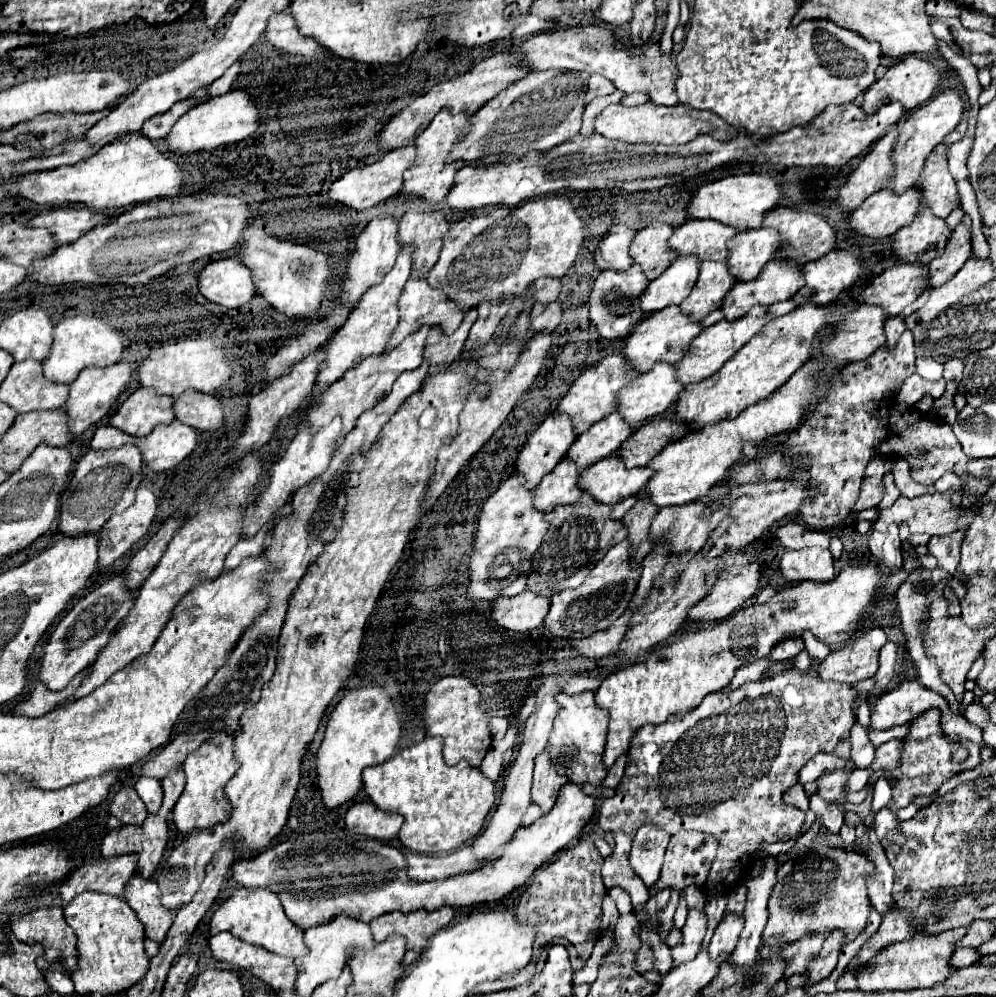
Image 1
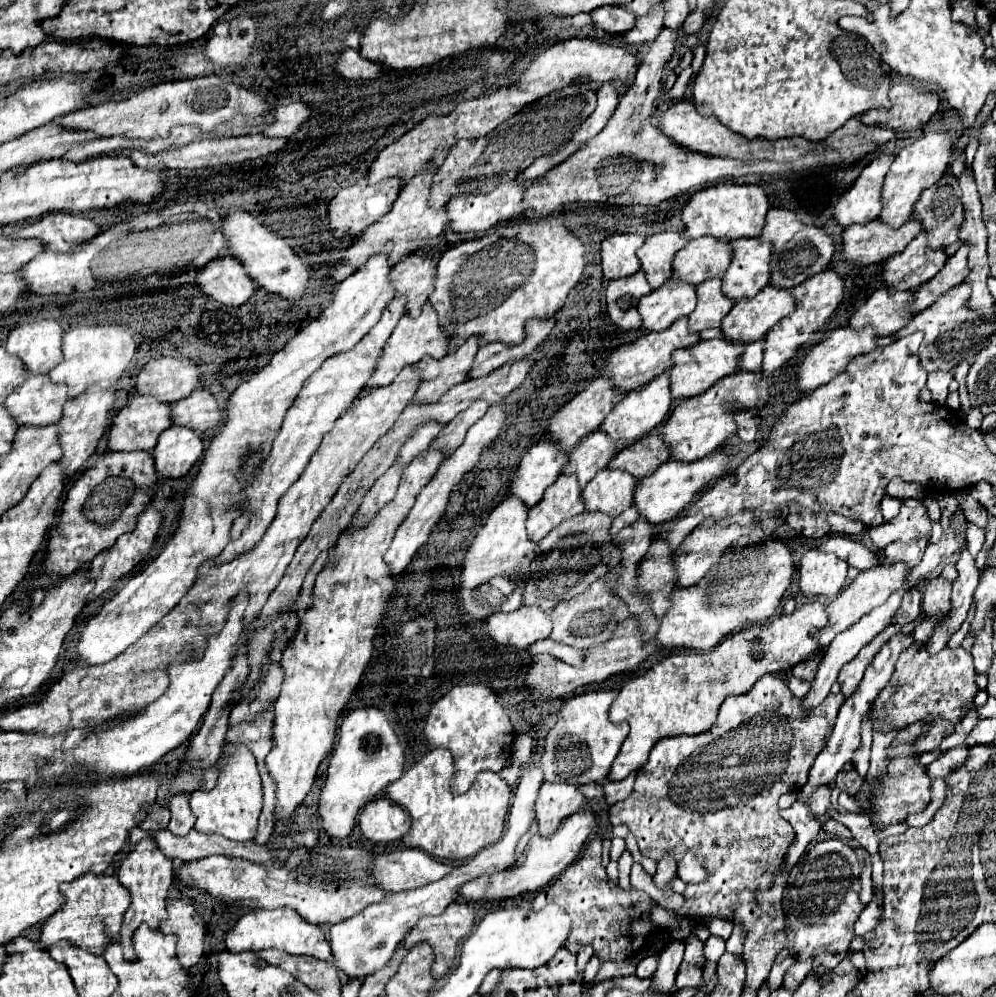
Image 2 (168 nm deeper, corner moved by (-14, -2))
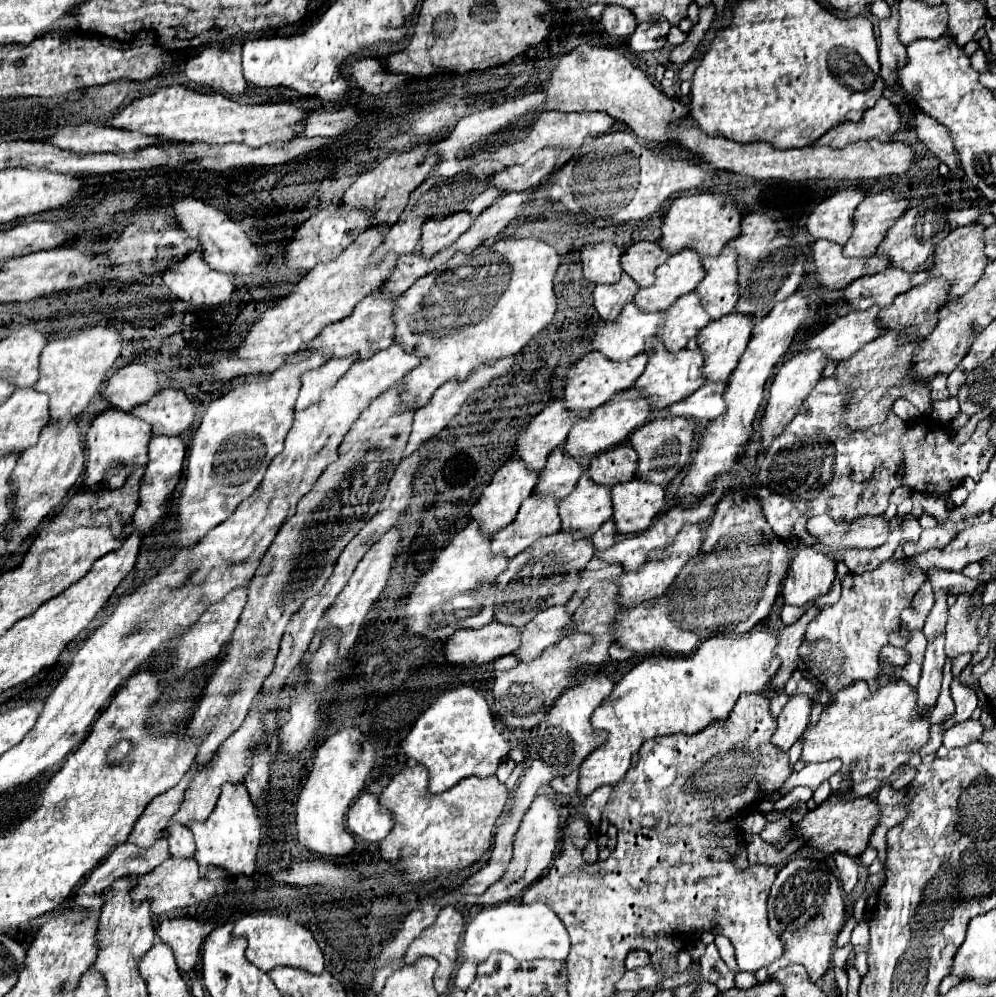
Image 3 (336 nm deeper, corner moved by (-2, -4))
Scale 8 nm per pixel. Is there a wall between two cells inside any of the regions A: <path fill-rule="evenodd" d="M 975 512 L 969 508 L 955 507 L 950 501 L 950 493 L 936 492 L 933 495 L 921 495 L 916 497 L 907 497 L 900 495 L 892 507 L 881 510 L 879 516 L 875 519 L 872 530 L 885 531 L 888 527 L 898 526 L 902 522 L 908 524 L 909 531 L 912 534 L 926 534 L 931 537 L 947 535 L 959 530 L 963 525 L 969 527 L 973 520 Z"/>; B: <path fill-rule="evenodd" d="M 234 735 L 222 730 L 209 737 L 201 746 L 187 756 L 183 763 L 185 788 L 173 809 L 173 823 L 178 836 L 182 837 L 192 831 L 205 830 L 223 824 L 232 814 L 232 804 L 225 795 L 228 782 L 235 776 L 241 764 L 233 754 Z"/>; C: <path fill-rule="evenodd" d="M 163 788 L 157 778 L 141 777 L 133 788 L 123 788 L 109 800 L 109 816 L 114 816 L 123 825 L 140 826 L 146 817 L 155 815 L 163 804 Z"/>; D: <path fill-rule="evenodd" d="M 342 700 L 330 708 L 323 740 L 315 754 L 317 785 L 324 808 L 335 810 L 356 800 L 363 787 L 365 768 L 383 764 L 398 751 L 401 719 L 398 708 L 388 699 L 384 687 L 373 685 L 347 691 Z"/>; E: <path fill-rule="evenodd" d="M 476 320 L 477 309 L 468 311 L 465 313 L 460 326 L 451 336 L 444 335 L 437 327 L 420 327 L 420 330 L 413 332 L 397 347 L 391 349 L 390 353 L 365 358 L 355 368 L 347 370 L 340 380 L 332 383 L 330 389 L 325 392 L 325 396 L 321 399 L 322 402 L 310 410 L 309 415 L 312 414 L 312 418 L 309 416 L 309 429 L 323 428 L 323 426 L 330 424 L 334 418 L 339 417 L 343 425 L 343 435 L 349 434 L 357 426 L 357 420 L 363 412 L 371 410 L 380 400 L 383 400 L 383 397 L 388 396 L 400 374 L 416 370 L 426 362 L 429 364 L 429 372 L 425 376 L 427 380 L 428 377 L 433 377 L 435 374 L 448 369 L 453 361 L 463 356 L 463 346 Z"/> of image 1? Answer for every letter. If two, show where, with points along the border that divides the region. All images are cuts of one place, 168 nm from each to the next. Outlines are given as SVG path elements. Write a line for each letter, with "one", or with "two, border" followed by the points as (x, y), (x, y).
A: one
B: one
C: two, border (134, 787), (143, 801), (149, 814)
D: one
E: two, border (431, 328), (423, 344), (422, 359), (424, 361)

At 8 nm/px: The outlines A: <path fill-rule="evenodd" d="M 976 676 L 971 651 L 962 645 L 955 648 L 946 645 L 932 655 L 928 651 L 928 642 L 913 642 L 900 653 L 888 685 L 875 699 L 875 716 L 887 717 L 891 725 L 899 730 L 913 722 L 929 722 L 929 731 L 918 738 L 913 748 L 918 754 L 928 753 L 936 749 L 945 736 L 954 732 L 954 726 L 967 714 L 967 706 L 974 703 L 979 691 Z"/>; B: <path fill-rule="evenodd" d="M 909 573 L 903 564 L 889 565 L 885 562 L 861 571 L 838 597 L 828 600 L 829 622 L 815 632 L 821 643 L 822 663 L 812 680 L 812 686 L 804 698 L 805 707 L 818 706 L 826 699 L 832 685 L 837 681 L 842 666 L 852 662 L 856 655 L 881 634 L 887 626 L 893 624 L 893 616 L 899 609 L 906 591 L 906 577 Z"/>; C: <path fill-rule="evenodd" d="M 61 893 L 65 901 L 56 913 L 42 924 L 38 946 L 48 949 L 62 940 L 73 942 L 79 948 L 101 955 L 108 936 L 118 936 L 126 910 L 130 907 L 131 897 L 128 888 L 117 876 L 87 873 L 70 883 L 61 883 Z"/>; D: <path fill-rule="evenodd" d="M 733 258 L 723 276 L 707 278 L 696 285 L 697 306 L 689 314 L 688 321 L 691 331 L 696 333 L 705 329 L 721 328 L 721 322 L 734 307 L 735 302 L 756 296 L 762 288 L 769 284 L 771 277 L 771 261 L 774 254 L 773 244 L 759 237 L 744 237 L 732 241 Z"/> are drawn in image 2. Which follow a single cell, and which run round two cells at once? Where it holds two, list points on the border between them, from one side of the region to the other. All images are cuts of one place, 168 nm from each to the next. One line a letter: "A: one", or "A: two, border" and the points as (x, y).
A: one
B: two, border (904, 586), (900, 586), (880, 605), (872, 608), (846, 629), (839, 632), (823, 652)
C: one
D: two, border (721, 276), (721, 289), (735, 301)

